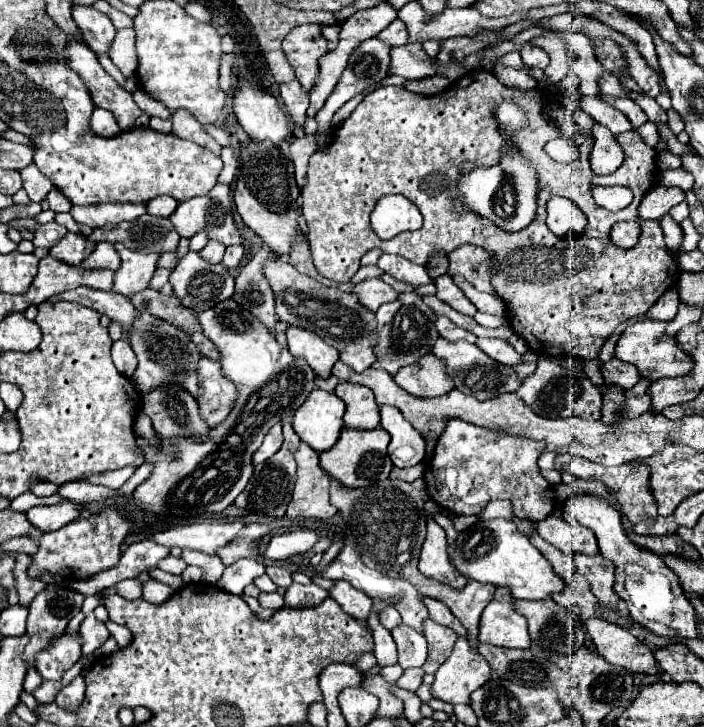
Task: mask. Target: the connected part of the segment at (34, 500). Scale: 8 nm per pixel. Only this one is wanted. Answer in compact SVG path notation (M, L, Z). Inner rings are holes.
M32 491L16 497L12 503L10 503L10 509L12 511L18 511L18 513L26 513L28 509L32 507L38 507L38 505L58 505L62 501L62 497L58 493L50 495L50 497L36 497Z

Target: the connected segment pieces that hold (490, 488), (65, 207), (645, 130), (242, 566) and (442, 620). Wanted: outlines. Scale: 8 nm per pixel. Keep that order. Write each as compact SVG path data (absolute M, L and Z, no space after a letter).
M450 419L440 435L430 467L424 473L430 497L454 515L476 515L492 499L508 499L518 519L542 521L554 511L554 489L536 467L544 441L476 427L472 423Z
M56 188L48 193L47 201L49 208L52 209L52 211L56 211L56 213L58 213L58 211L70 211L70 207L72 207L72 203Z
M646 123L646 125L642 125L642 127L638 129L638 133L644 137L644 143L646 143L646 145L650 145L650 147L654 147L654 149L658 147L658 143L660 143L660 135L658 135L654 123Z
M242 558L225 568L222 579L216 583L222 591L240 595L246 585L250 585L256 577L264 575L264 565L254 559Z
M424 597L424 605L428 607L428 613L430 613L430 619L432 619L432 621L436 621L436 623L440 623L440 625L446 625L446 627L454 629L458 635L466 637L464 625L462 625L460 621L456 621L456 617L452 615L452 611L450 611L444 603L440 603L438 599Z

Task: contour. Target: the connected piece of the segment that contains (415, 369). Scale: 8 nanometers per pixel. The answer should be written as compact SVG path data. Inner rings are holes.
M432 353L424 355L416 365L408 365L394 375L394 381L414 397L440 397L454 389L454 381L446 373L446 363Z

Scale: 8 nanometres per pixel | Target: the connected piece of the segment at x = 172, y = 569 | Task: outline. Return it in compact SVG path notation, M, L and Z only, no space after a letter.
M170 555L168 559L164 559L164 561L160 561L160 569L168 571L168 573L182 573L186 567L188 567L188 565L184 565L182 559L172 557L172 555Z

